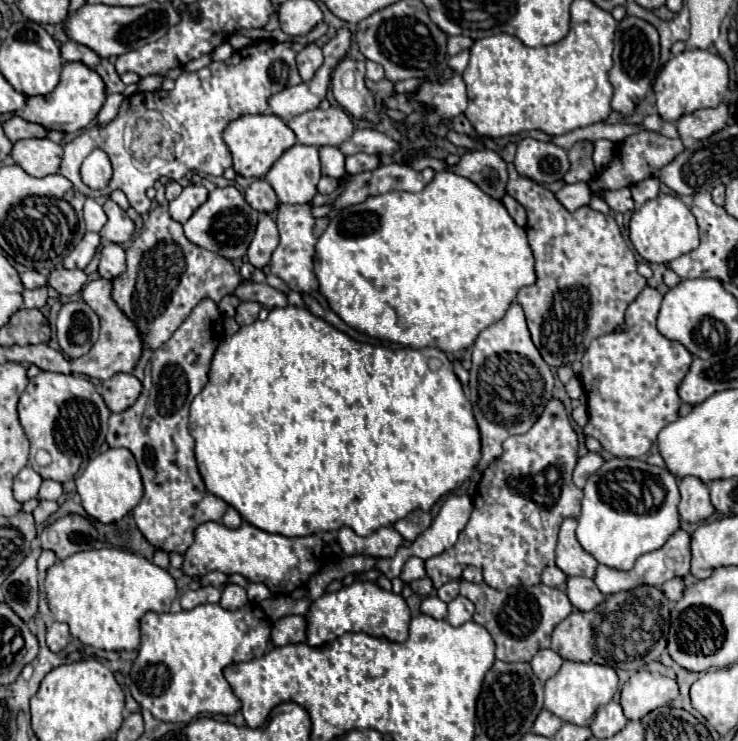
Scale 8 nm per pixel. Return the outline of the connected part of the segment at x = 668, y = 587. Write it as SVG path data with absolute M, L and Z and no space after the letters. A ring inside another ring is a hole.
M672 578L672 580L664 582L662 588L664 588L664 594L666 594L672 602L676 602L676 600L682 598L682 594L684 594L684 590L686 590L684 578Z

